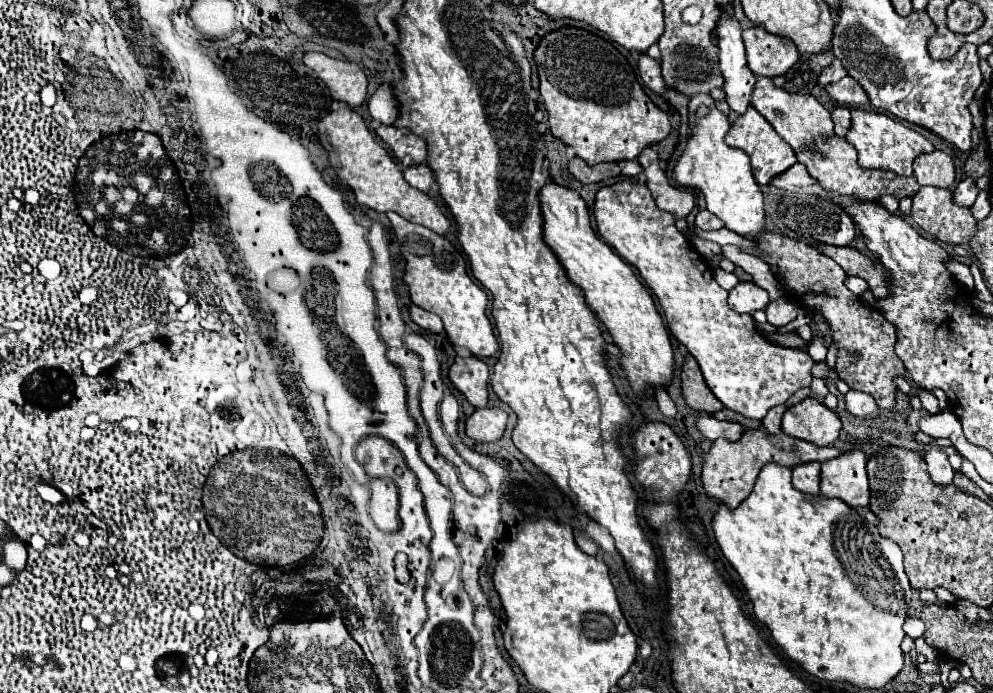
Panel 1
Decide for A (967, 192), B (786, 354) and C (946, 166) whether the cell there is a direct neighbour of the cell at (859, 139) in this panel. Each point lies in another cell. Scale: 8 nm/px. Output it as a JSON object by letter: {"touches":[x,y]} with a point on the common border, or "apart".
{"A":"apart","B":"apart","C":{"touches":[916,157]}}

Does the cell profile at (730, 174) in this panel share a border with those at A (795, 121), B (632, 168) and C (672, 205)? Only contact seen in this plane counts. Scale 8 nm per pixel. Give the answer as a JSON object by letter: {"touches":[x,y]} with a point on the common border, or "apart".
{"A":"apart","B":"apart","C":{"touches":[680,187]}}

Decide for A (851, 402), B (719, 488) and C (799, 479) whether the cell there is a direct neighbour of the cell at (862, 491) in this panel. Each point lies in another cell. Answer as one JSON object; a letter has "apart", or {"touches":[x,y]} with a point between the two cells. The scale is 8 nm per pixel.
{"A":"apart","B":{"touches":[832,458]},"C":{"touches":[819,478]}}

